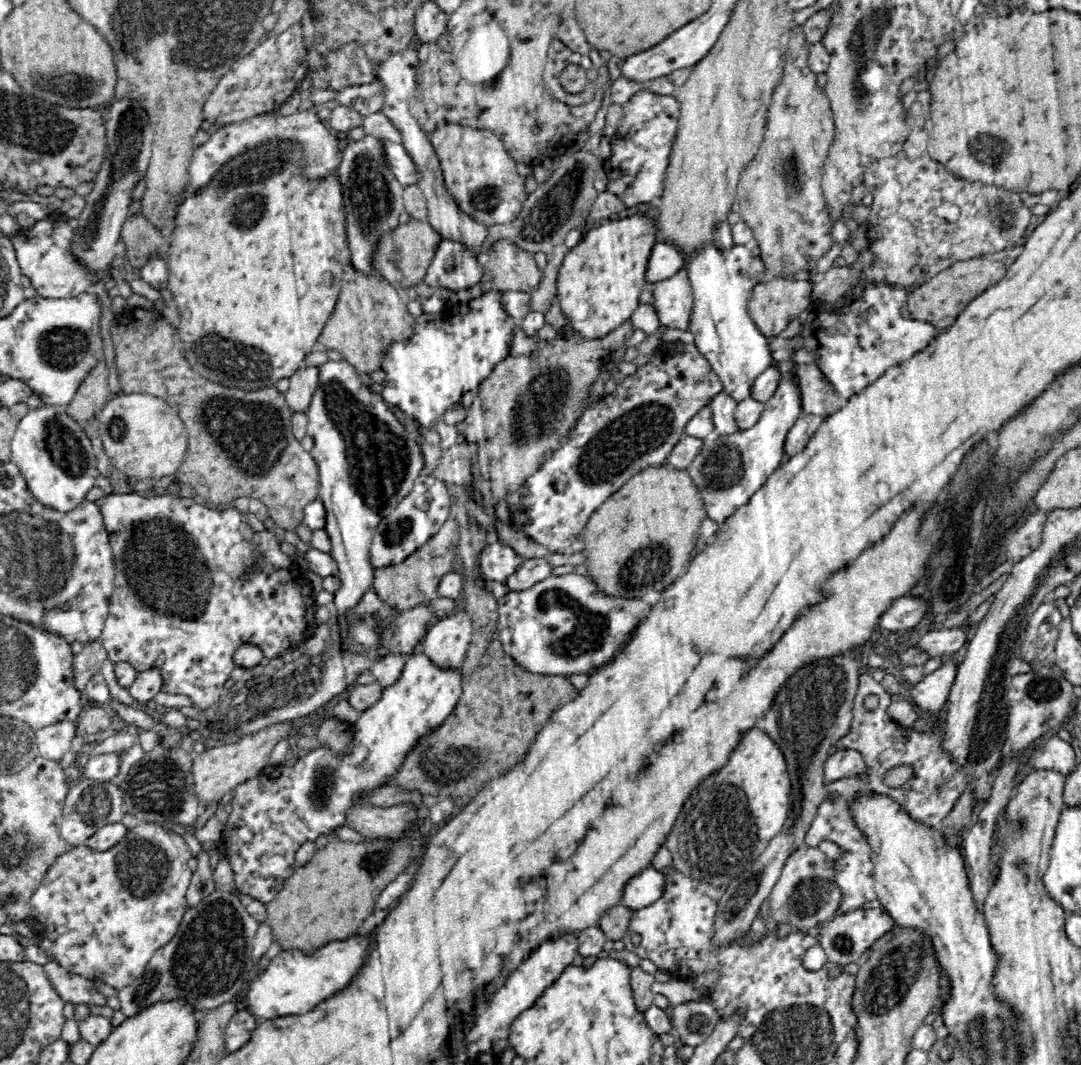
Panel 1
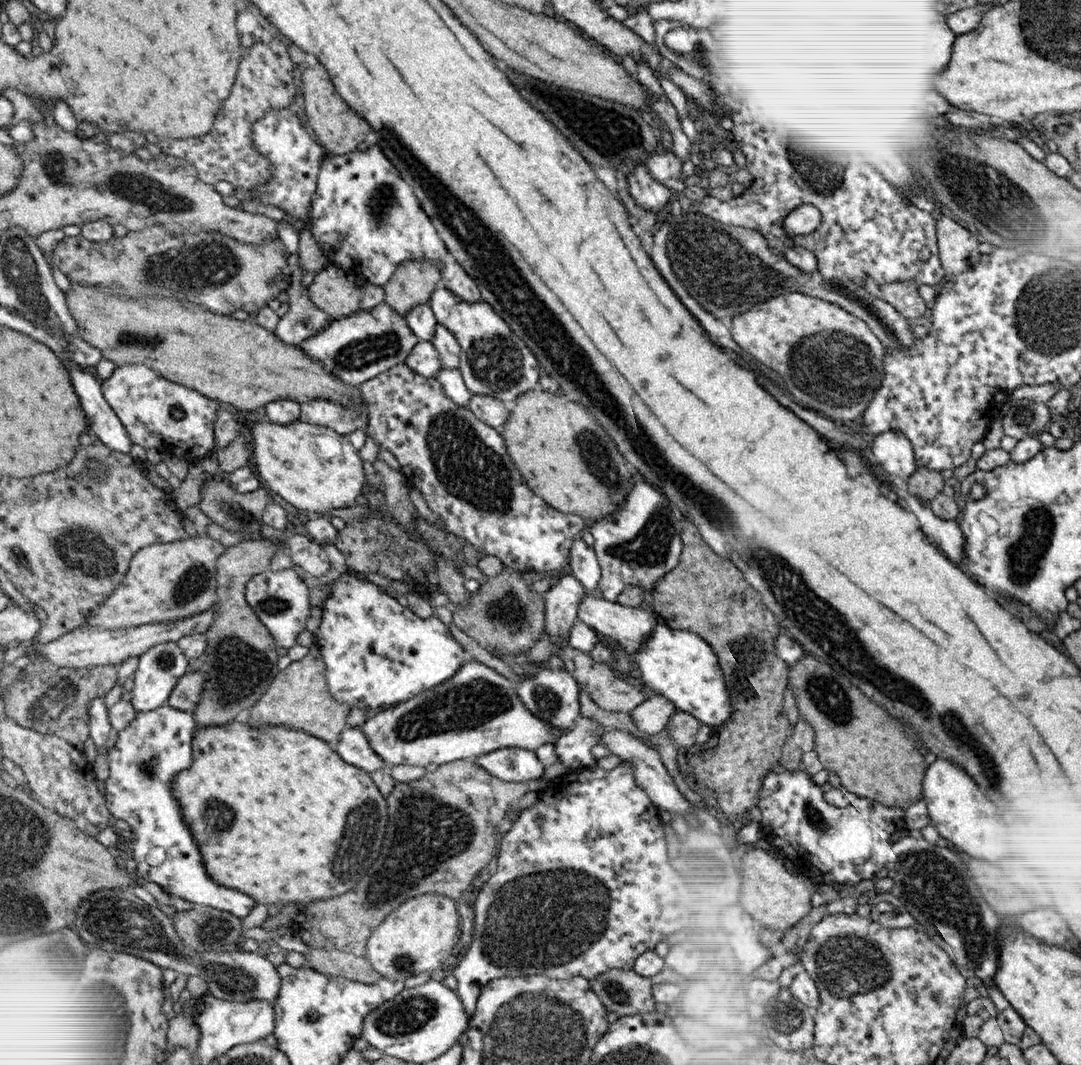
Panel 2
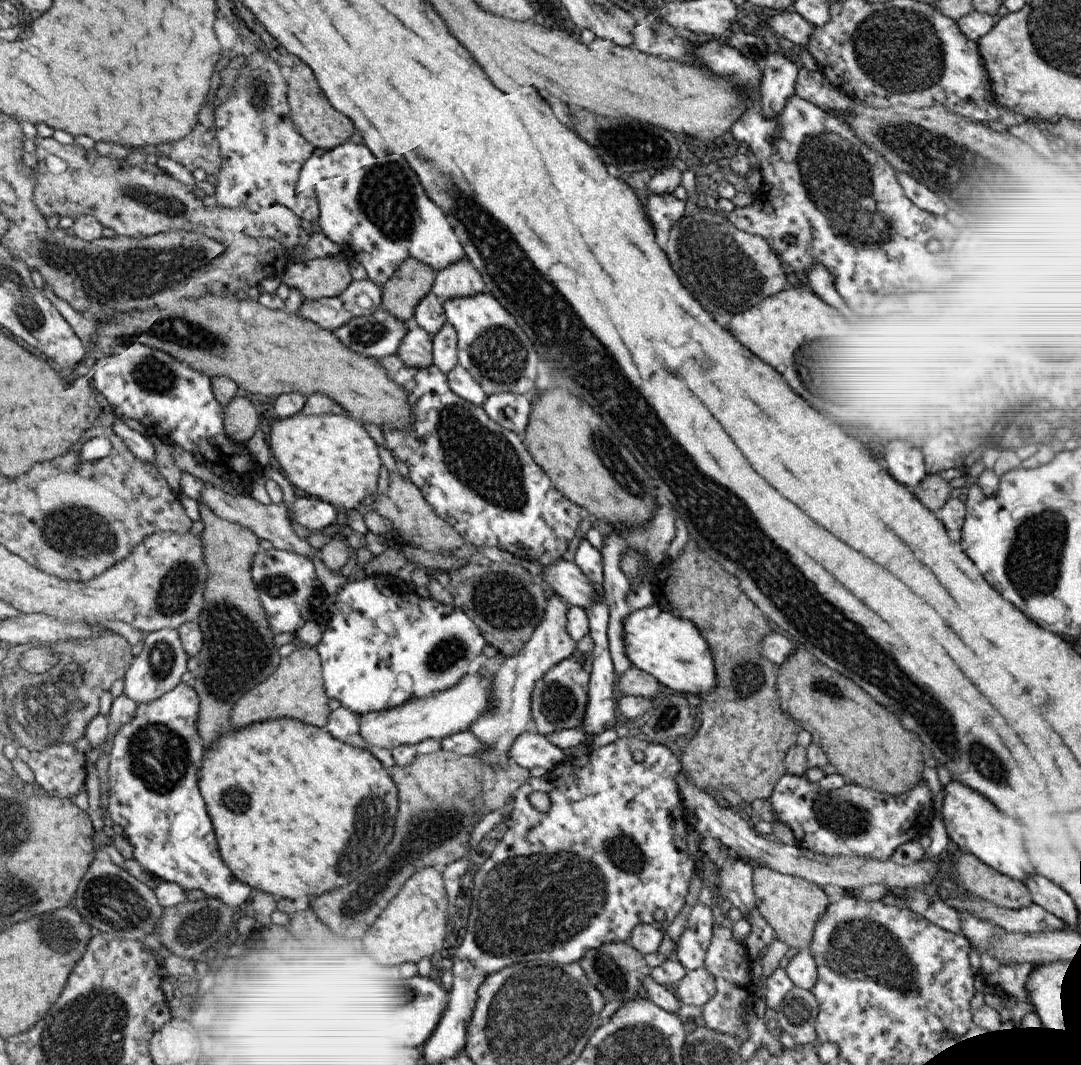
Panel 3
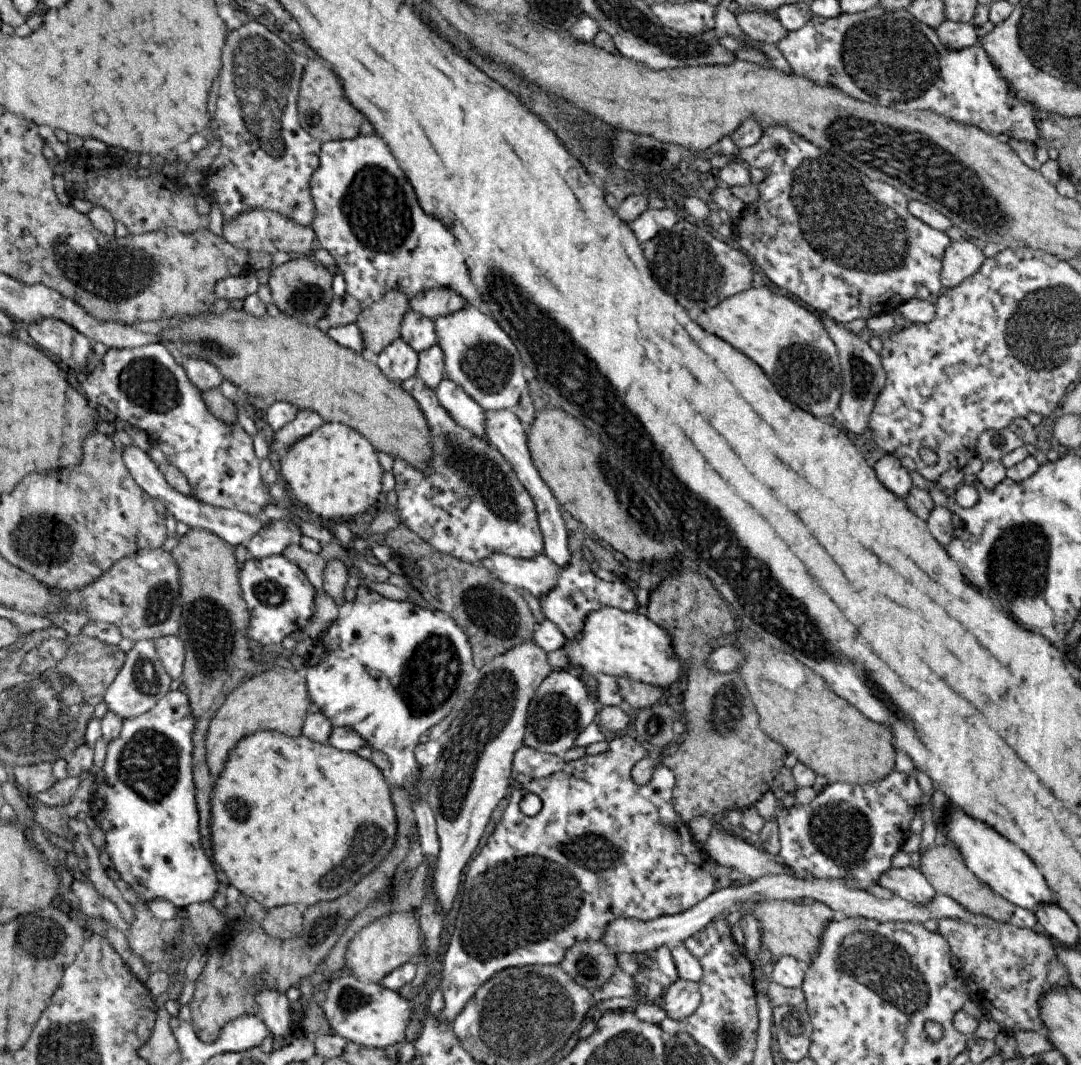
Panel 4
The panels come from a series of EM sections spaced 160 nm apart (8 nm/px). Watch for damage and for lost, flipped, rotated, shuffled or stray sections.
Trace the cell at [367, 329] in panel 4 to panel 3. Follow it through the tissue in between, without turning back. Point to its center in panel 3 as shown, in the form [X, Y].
[413, 281]

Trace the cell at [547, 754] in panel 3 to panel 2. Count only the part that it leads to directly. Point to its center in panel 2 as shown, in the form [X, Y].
[518, 766]

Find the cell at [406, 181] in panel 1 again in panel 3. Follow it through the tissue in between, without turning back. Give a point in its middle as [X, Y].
[160, 668]

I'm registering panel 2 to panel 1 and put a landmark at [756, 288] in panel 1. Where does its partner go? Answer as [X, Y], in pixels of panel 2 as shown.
[318, 309]

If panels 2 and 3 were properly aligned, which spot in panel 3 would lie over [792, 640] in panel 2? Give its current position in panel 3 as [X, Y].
[807, 644]

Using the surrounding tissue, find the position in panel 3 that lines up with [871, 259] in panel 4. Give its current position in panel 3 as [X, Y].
[881, 253]

